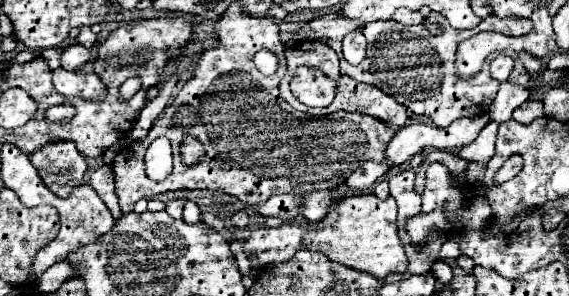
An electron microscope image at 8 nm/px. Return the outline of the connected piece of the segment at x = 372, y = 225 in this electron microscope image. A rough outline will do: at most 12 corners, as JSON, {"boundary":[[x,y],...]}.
{"boundary":[[342,196],[320,222],[260,228],[260,266],[302,248],[378,280],[406,270],[394,198]]}

